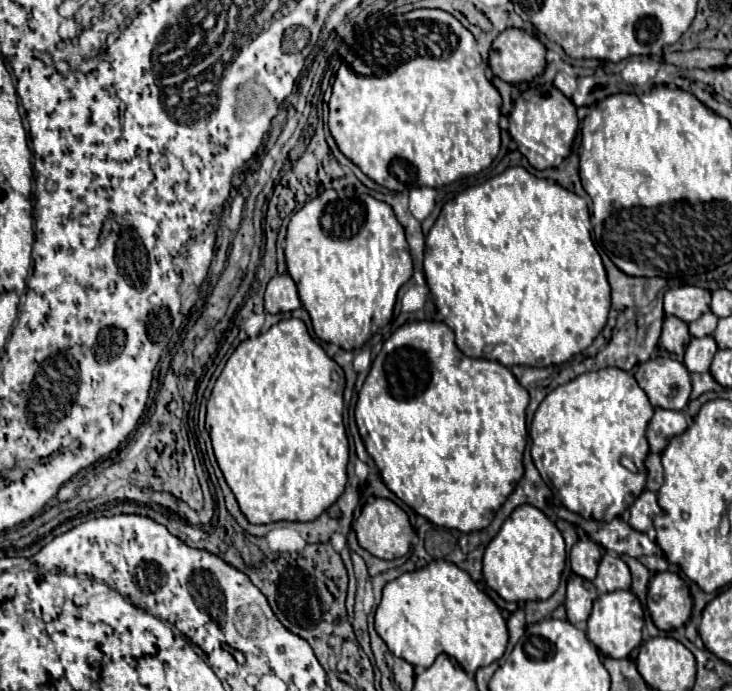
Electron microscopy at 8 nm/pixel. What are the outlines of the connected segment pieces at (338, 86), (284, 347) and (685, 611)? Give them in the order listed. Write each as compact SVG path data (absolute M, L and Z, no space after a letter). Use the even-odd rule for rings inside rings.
M416 9L416 11L404 13L404 15L392 15L386 19L380 19L374 27L368 27L366 31L362 31L356 37L356 41L352 43L352 47L348 51L348 57L344 59L344 63L340 65L340 69L336 73L336 81L332 85L332 97L328 103L328 107L330 107L328 127L330 127L330 133L332 133L338 149L356 167L360 167L360 171L374 183L378 183L390 191L398 191L398 193L410 191L416 187L434 187L436 189L436 187L450 185L456 179L476 175L494 161L494 157L498 155L498 149L500 149L500 127L498 127L500 105L502 105L500 93L484 75L484 63L478 53L474 35L464 25L460 25L460 21L456 17L452 17L450 13L444 13L440 9Z
M284 319L276 325L272 325L266 333L260 333L254 339L242 341L236 351L230 355L226 361L220 377L216 379L216 385L212 389L210 401L208 401L208 415L206 423L210 427L210 439L214 447L216 461L220 465L220 471L232 489L240 511L248 521L266 521L266 523L276 523L276 521L314 521L320 517L322 511L326 511L336 499L344 493L346 487L346 465L348 465L348 439L346 439L346 429L342 423L342 393L344 393L344 371L336 361L332 361L324 349L308 335L306 325L300 319Z
M664 571L650 579L646 605L654 625L662 631L672 631L690 619L692 597L686 583L676 573Z

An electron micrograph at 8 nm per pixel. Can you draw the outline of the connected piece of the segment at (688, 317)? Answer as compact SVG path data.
M694 285L670 289L664 295L664 311L666 315L682 319L684 323L692 323L710 311L710 291Z

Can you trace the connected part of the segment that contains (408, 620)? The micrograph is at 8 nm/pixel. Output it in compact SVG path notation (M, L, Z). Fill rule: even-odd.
M432 561L418 571L404 573L402 577L390 581L382 591L382 601L376 609L374 627L382 641L388 645L388 649L394 653L394 657L406 659L414 667L426 669L440 653L446 653L448 657L456 659L468 675L474 675L476 669L498 661L504 655L508 643L506 621L496 603L476 587L476 583L466 571L458 569L454 563L448 561Z

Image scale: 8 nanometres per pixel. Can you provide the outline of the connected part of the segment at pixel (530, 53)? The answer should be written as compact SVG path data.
M522 29L502 31L490 49L490 69L506 83L532 81L546 67L546 47Z

